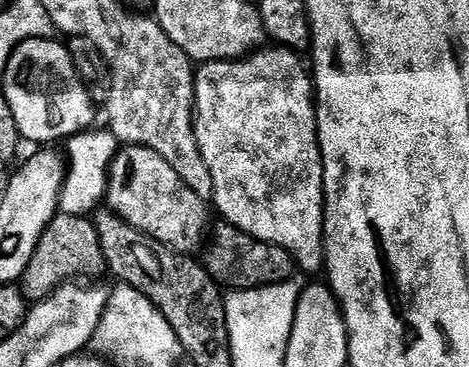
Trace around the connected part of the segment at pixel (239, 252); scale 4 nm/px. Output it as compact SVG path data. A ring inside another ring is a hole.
M222 221L219 224L214 236L212 231L204 247L205 269L219 287L230 291L247 291L253 287L265 287L268 283L282 283L295 274L296 264L284 249L253 239L248 233L236 229L228 222Z

